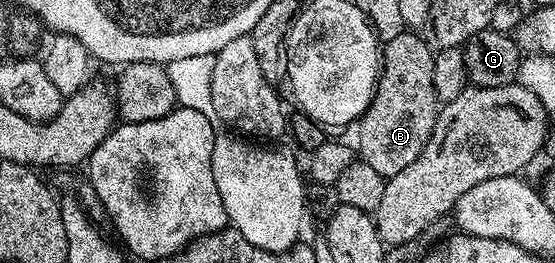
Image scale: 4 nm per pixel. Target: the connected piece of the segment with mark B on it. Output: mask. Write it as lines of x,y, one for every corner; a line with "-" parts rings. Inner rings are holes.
406,31
384,44
374,97
357,121
358,156
386,179
401,173
417,159
432,135
441,110
432,87
434,52
419,36

